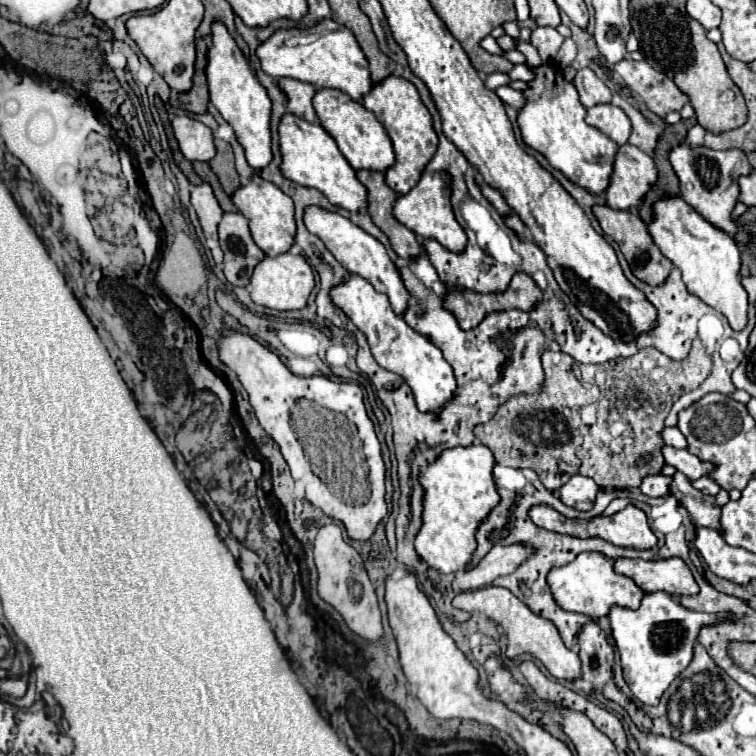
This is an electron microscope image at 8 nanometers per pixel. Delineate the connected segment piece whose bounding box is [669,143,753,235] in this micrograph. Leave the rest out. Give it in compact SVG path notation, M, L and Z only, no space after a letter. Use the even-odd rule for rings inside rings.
M683 143L671 151L669 161L681 181L681 197L685 199L685 203L689 203L703 219L707 219L717 229L729 235L737 233L733 211L723 203L723 193L733 187L733 207L735 207L735 203L739 201L737 179L753 171L751 163L747 161L747 155L741 149L725 149L725 151L713 151L707 147L691 149L687 143Z

